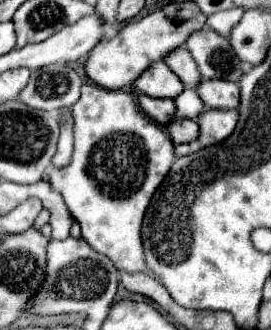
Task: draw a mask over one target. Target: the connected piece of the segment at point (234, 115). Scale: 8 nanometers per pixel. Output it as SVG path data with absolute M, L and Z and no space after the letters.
M231 109L231 111L205 111L203 115L199 115L197 123L201 127L201 135L199 135L199 143L201 145L215 145L225 141L237 127L239 121L239 111Z

